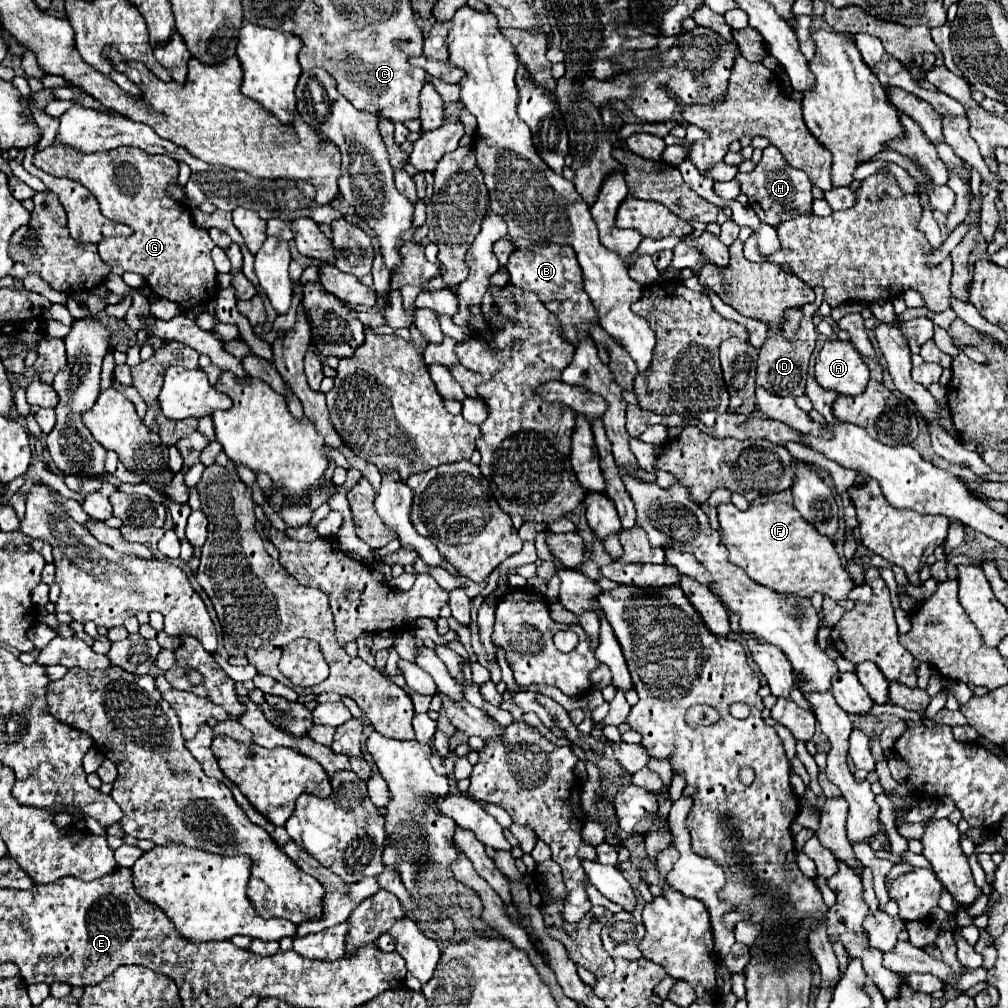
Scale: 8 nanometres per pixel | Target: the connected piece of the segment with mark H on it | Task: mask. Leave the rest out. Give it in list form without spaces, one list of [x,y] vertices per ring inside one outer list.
[[[769,146],[763,150],[763,158],[757,164],[757,168],[749,174],[737,174],[737,180],[741,182],[741,192],[749,196],[749,206],[755,210],[755,214],[761,218],[763,224],[769,224],[773,228],[779,228],[781,222],[791,220],[795,214],[787,214],[791,210],[799,214],[811,214],[811,182],[805,172],[791,168],[777,146]]]

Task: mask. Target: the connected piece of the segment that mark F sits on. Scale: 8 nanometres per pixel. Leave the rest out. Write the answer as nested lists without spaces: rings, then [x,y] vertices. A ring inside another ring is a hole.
[[[769,502],[769,504],[753,504],[747,512],[737,510],[733,504],[721,504],[719,508],[719,524],[721,524],[721,542],[729,550],[729,560],[745,570],[745,574],[761,586],[767,586],[781,594],[797,594],[803,598],[811,598],[815,592],[829,596],[833,600],[845,600],[851,588],[855,586],[849,572],[843,568],[835,544],[831,538],[819,534],[791,504],[785,502]]]

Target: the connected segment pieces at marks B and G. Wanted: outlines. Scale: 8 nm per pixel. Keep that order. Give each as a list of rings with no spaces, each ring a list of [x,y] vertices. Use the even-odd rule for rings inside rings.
[[[547,244],[547,246],[529,246],[529,248],[517,248],[507,264],[507,272],[513,286],[519,286],[521,290],[535,292],[539,300],[553,312],[563,328],[563,336],[577,344],[577,326],[587,332],[589,324],[597,324],[597,312],[583,288],[581,278],[581,266],[577,262],[577,256],[571,246],[559,246],[559,244]]]
[[[53,142],[45,150],[37,152],[33,156],[33,164],[41,170],[45,170],[51,176],[59,178],[71,178],[79,184],[83,184],[101,204],[103,216],[117,220],[121,224],[127,224],[133,228],[133,236],[129,238],[105,238],[99,244],[99,256],[103,262],[109,266],[121,266],[127,272],[135,272],[145,278],[149,288],[165,300],[175,302],[181,306],[183,312],[195,310],[199,306],[207,306],[209,302],[215,300],[217,296],[217,270],[211,260],[211,250],[215,248],[215,242],[209,238],[207,230],[197,228],[191,220],[191,208],[183,202],[177,202],[175,198],[169,196],[169,184],[177,184],[179,176],[179,166],[173,158],[169,156],[147,156],[143,150],[121,146],[117,150],[109,152],[93,152],[93,154],[83,154],[71,146],[65,146],[61,142]]]

